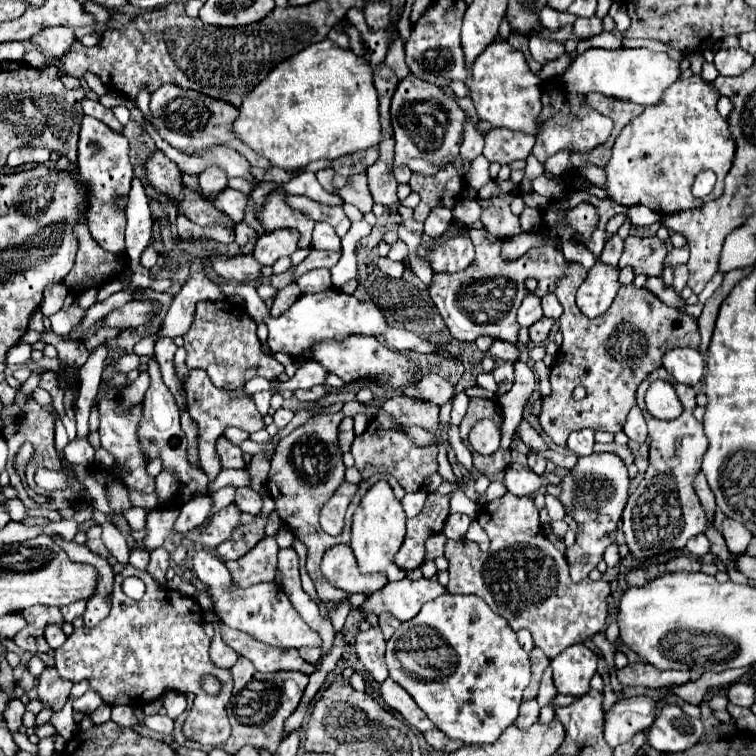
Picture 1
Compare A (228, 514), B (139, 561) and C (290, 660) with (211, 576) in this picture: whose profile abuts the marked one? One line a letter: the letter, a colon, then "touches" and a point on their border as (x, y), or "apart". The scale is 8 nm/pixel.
A: touches (206, 548)
B: apart
C: touches (258, 639)

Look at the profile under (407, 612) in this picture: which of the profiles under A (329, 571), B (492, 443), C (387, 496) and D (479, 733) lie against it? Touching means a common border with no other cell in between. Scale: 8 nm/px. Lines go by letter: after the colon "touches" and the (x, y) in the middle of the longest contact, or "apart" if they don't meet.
A: touches (379, 590)
B: apart
C: touches (397, 580)
D: touches (423, 605)

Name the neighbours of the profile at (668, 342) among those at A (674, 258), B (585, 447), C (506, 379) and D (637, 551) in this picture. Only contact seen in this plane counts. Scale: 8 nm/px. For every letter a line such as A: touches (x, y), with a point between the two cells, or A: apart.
A: apart
B: touches (576, 431)
C: apart
D: touches (642, 381)

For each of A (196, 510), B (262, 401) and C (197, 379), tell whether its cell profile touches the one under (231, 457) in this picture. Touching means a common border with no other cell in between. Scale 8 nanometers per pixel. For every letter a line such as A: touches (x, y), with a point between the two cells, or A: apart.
A: apart
B: apart
C: touches (215, 451)

